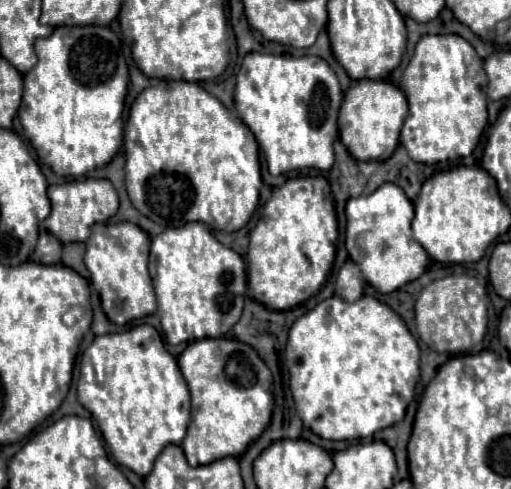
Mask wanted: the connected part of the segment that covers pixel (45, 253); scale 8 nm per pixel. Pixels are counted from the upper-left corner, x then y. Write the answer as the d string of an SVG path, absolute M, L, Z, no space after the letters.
M42 232L36 250L32 252L30 260L38 262L38 264L58 264L60 262L60 254L62 254L62 242L54 236L50 236L50 232Z

